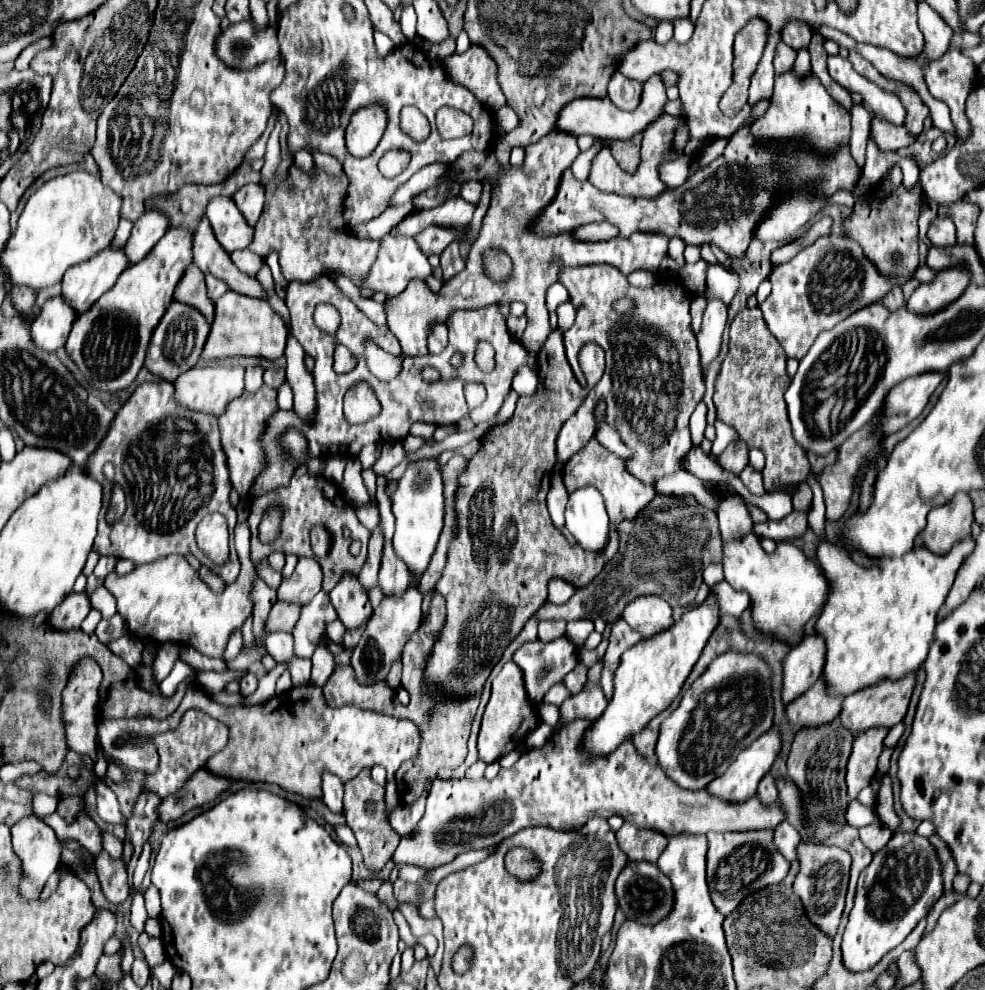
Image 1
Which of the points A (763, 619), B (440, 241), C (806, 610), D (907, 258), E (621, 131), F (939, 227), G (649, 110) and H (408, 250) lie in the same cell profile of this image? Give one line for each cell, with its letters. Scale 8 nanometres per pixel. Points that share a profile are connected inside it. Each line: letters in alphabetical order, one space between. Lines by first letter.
A C
B
D
E G
F
H

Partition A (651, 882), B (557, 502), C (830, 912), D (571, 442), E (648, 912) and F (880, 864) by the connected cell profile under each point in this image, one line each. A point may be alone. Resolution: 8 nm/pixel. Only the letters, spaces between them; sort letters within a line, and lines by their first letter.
A E
B
C
D
F

